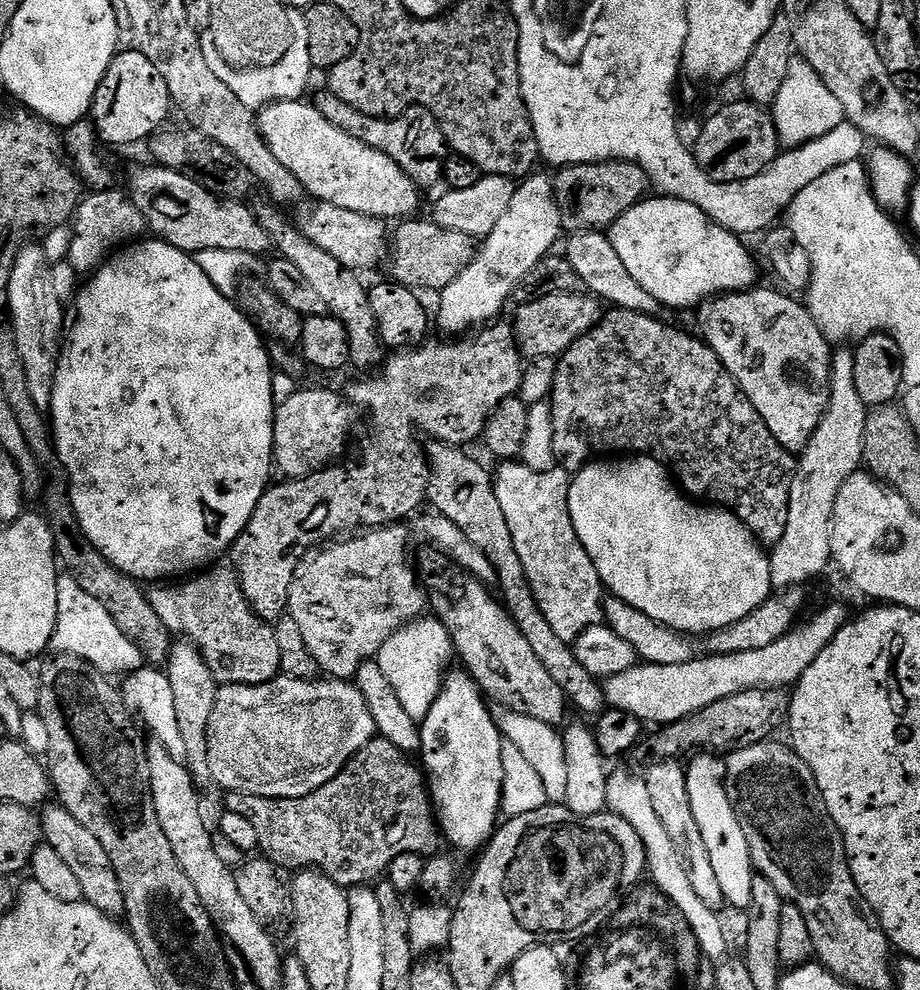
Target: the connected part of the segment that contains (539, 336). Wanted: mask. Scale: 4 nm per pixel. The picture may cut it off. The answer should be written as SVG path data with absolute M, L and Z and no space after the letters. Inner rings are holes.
M555 292L546 298L538 298L529 304L519 305L515 309L514 331L516 342L525 357L551 356L559 358L582 334L586 334L600 321L602 304L591 295Z

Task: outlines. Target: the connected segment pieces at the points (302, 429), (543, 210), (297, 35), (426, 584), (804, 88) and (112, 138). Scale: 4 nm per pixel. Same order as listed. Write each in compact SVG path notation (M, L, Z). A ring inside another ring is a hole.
M301 387L294 394L294 398L279 404L276 410L274 422L274 442L272 443L272 458L274 468L281 477L288 480L301 480L312 472L319 472L321 468L327 468L333 462L339 461L345 455L344 447L352 436L352 412L353 409L347 403L342 402L342 396L331 392L328 388L304 388Z
M539 172L525 177L517 185L509 209L502 214L490 235L483 239L470 266L450 286L441 289L439 328L449 336L460 336L495 321L506 302L515 295L522 278L553 251L552 246L562 229L553 179Z
M302 20L293 23L293 38L290 49L272 67L234 69L222 58L211 33L204 32L199 35L202 54L205 55L206 66L218 78L224 79L234 96L240 102L253 110L259 110L265 104L275 104L278 101L294 101L303 99L309 91L310 70L313 68L310 62L309 30Z
M428 547L420 556L418 580L430 597L431 607L432 604L436 607L435 615L450 634L455 655L464 663L463 671L475 680L493 705L500 704L496 706L526 714L543 724L563 725L566 701L562 689L546 674L546 666L538 662L534 649L522 638L522 630L518 630L508 609L488 593L489 587L483 581L469 576L435 547Z
M799 58L790 62L790 70L786 70L782 90L778 90L778 98L770 105L770 111L781 145L788 148L797 148L822 134L830 134L830 130L845 123L844 111L838 98L834 98L826 82L822 82L822 78L814 74L814 66Z
M117 51L116 57L110 62L96 91L90 113L90 119L96 125L97 134L100 135L101 141L108 146L111 144L136 144L139 140L144 139L147 141L165 127L164 119L167 118L168 111L171 113L174 108L172 95L166 86L166 78L162 78L162 74L158 74L158 66L154 66L154 62L150 62L150 58L146 58L146 54L142 51L124 51Z

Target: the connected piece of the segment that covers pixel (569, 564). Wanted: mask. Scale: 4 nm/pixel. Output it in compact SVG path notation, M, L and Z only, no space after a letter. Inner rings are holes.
M504 462L499 467L500 469L494 472L498 503L502 505L502 514L506 514L506 523L510 525L510 538L514 538L514 550L518 550L518 558L522 560L522 570L526 572L534 602L538 604L542 618L550 622L558 638L575 642L590 626L604 623L606 589L570 518L569 473L559 466L551 468L549 472L539 472L530 470L519 462Z

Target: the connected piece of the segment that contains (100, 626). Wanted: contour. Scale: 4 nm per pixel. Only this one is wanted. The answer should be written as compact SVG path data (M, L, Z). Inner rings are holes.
M67 574L58 579L58 618L50 648L56 654L82 658L91 668L97 668L109 678L127 677L128 673L136 672L146 664L138 646L118 630L106 606L90 598L90 594L86 594L86 590L82 590L82 586Z

